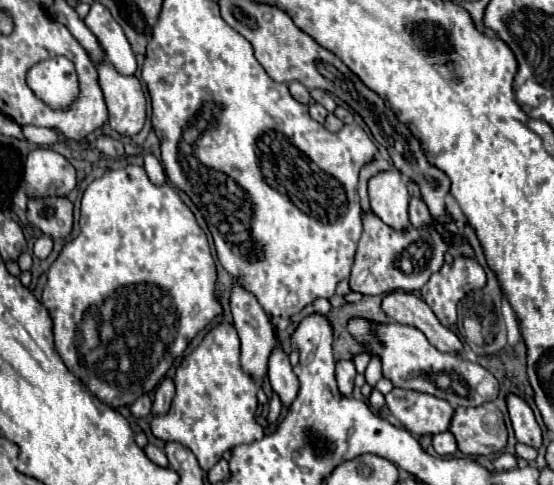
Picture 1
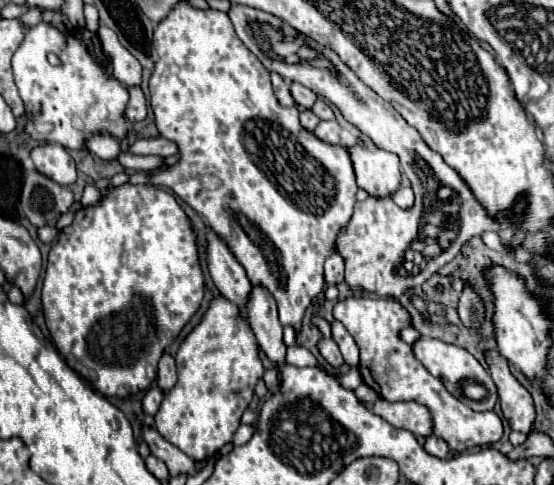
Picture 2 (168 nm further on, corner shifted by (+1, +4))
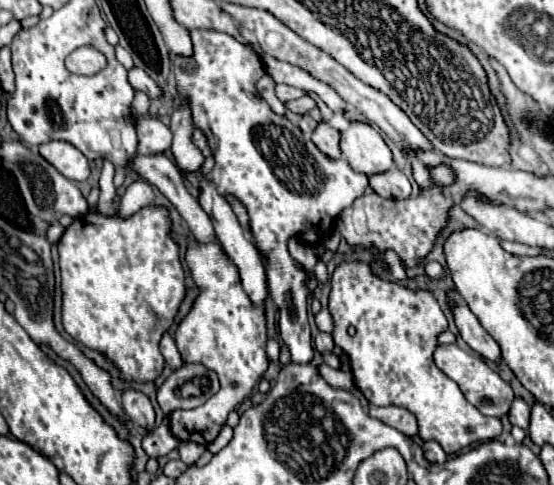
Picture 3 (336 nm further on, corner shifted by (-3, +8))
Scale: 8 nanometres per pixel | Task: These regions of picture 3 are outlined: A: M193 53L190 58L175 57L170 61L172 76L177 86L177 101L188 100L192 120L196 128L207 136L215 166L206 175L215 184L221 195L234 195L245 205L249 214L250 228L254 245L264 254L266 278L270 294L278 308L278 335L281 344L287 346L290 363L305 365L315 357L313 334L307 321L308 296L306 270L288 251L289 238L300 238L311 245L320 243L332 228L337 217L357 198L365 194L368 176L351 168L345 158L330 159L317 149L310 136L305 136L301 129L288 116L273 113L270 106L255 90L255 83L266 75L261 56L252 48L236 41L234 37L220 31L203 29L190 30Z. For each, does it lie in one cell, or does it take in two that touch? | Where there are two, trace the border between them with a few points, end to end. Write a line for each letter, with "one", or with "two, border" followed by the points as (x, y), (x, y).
A: one

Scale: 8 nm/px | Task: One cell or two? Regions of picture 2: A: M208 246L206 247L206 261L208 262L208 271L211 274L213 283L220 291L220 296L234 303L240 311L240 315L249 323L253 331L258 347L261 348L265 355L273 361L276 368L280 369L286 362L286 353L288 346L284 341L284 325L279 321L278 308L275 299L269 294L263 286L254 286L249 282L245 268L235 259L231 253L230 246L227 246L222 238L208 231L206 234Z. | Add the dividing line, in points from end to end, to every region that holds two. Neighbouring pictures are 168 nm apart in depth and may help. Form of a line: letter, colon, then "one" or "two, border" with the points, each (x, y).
A: two, border (253, 285), (247, 296), (246, 317)

